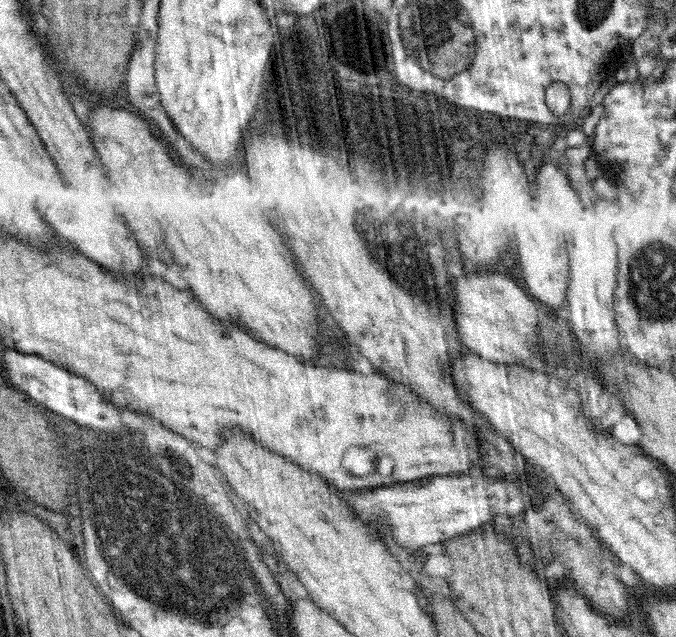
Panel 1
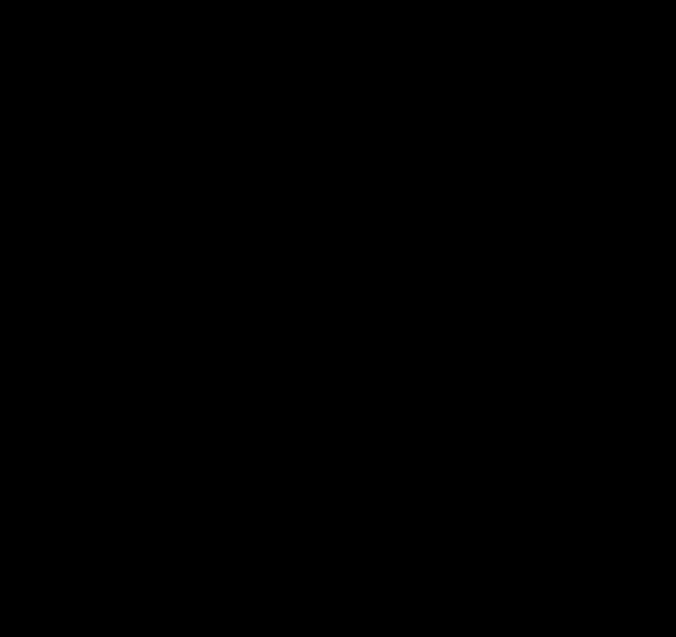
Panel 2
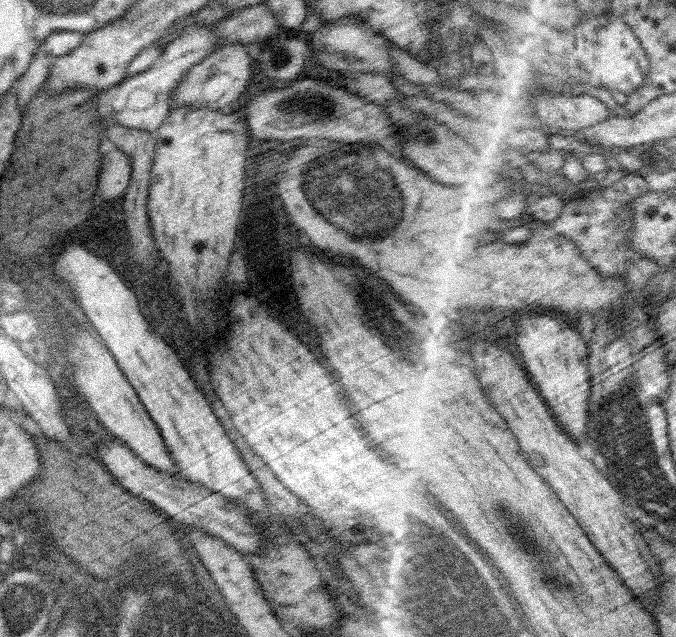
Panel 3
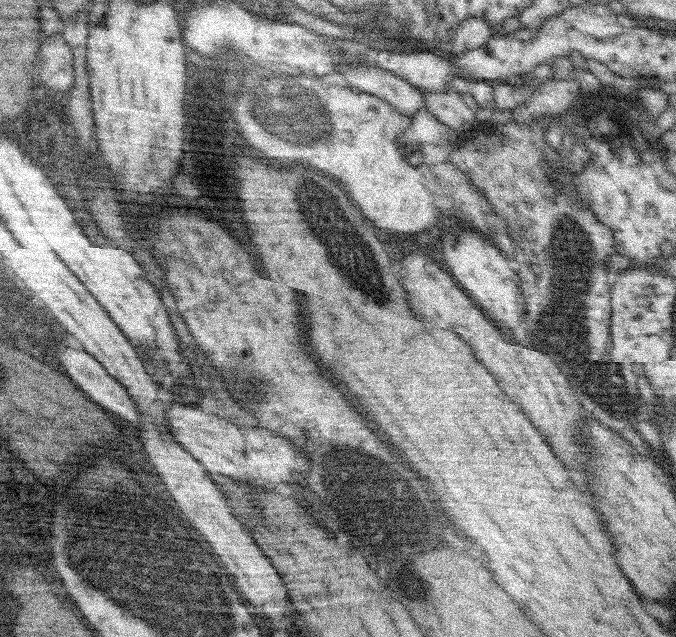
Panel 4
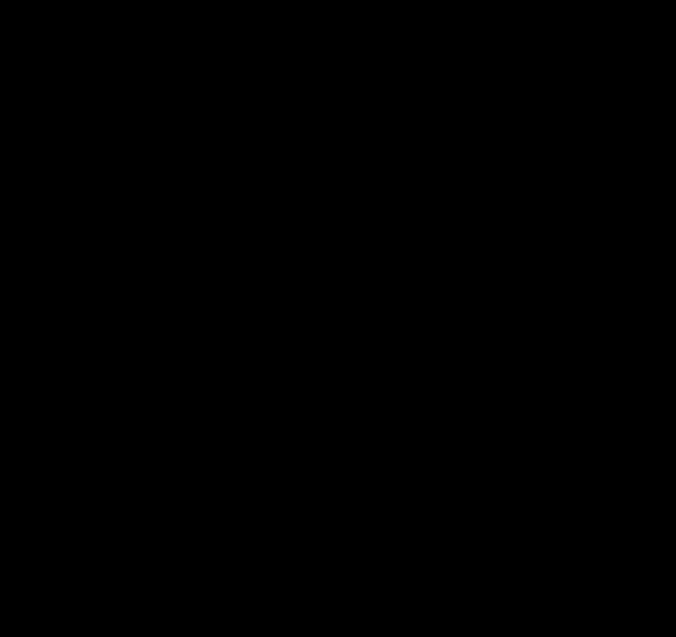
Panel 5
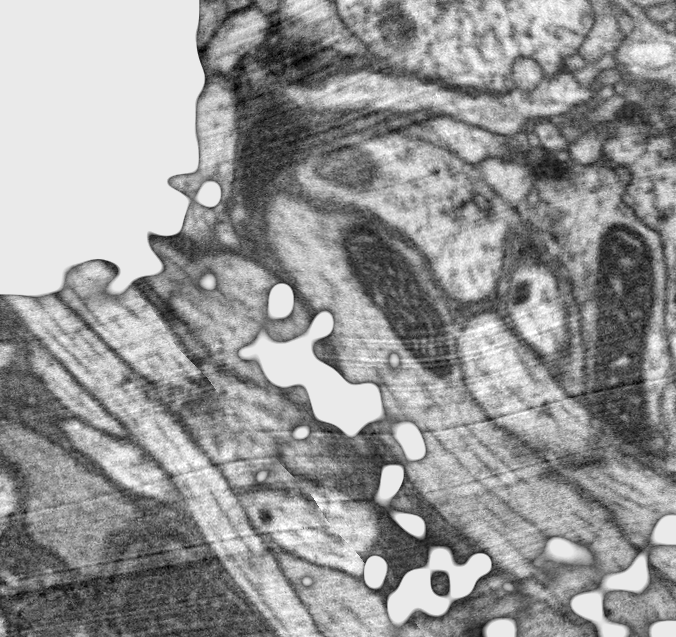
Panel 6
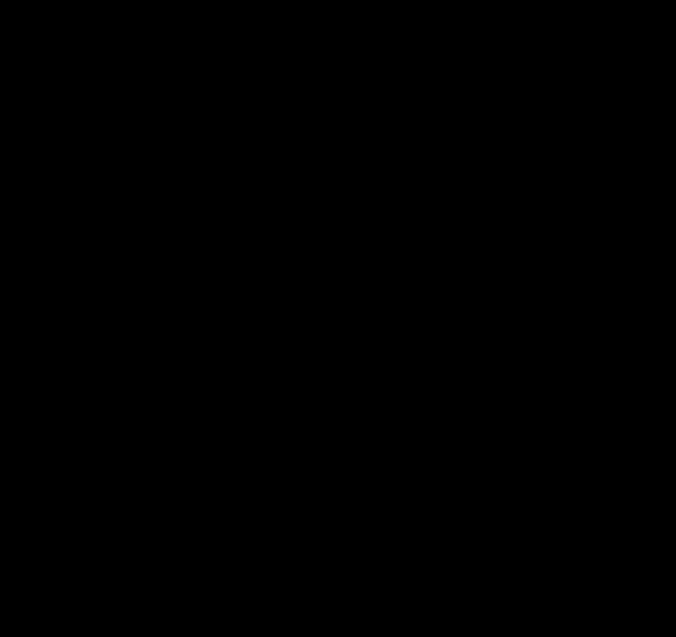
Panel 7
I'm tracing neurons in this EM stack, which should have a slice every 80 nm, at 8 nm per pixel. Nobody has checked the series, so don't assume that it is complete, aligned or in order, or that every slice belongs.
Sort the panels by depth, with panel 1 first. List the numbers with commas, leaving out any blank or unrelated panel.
1, 6, 4, 3

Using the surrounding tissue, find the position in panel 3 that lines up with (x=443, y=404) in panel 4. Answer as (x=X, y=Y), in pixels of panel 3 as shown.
(x=478, y=476)

